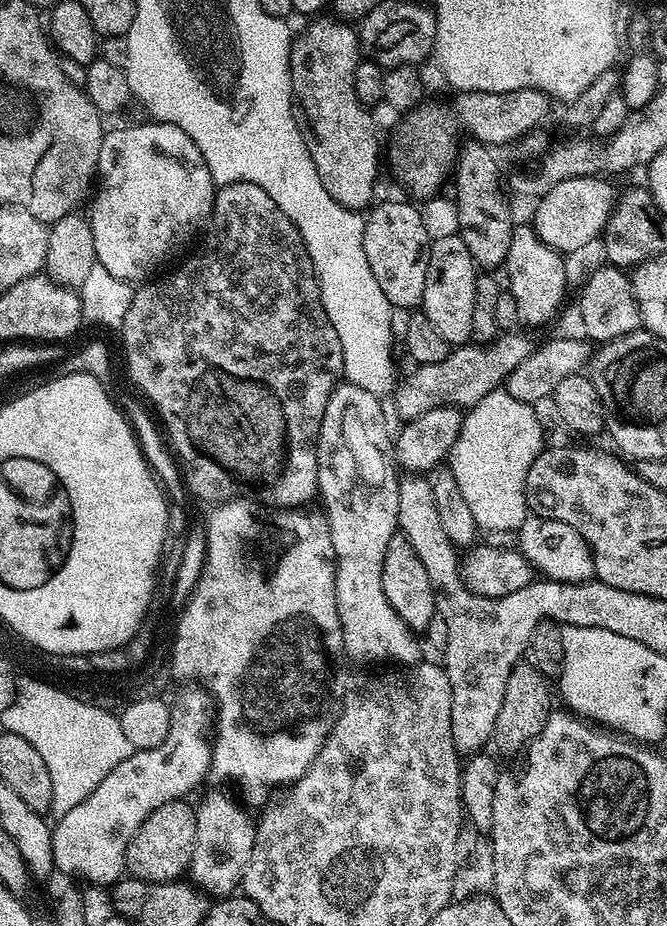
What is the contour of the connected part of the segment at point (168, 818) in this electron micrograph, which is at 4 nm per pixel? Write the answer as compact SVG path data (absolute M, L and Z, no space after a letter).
M187 799L166 802L166 806L158 806L158 810L142 822L128 844L126 868L135 879L164 884L167 880L179 881L187 873L188 863L192 861L196 829L196 809L188 803Z

